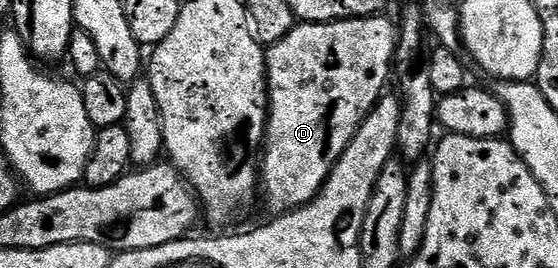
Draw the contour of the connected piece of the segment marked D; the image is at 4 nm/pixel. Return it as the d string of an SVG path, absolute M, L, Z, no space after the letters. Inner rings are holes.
M344 18L340 22L303 22L295 25L284 40L266 50L266 77L270 88L270 117L266 129L264 163L260 171L264 179L264 198L281 216L300 206L307 206L322 191L348 144L362 127L362 121L392 82L400 30L386 19Z

